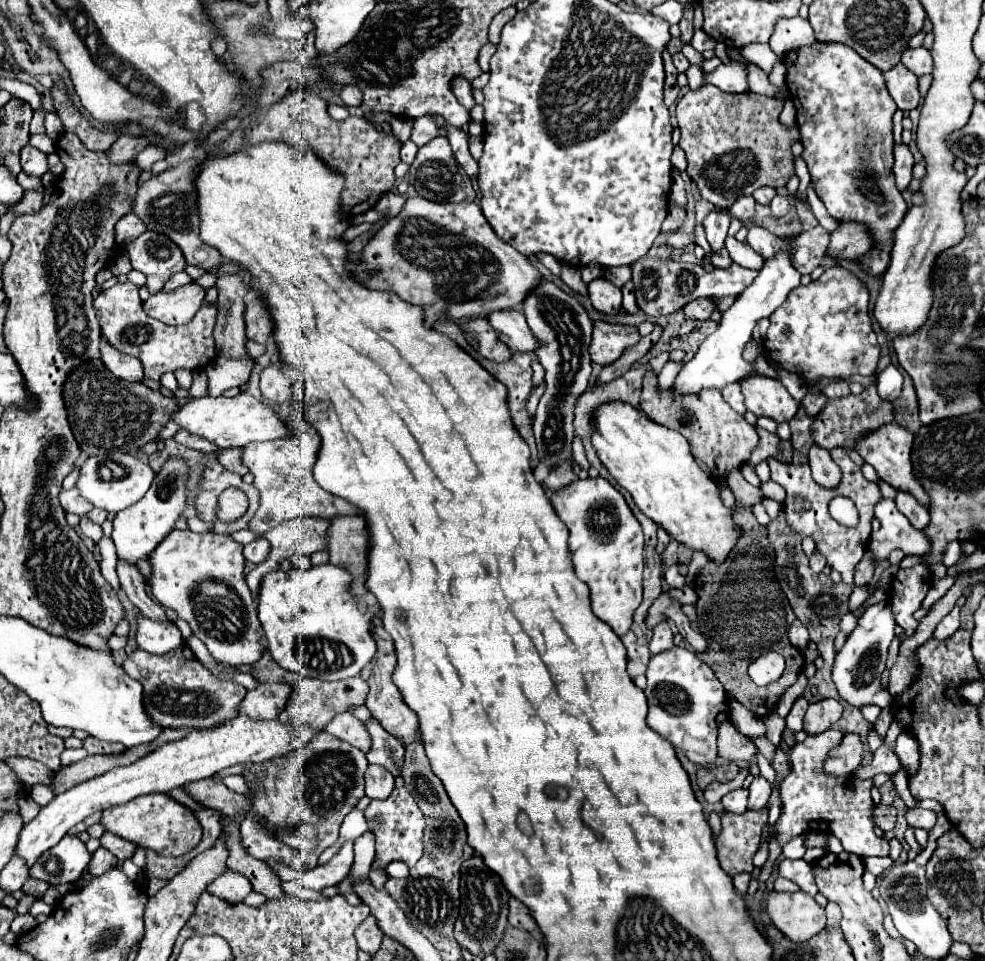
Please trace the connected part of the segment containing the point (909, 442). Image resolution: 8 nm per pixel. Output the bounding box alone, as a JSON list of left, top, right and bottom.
[857,422,931,510]

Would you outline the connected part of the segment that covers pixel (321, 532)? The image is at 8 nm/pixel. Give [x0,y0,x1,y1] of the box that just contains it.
[245,516,331,596]

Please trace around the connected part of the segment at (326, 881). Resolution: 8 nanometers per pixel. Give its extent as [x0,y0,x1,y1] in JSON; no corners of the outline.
[303,841,354,890]

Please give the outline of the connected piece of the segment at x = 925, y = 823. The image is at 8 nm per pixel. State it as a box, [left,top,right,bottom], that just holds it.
[907,808,937,832]

